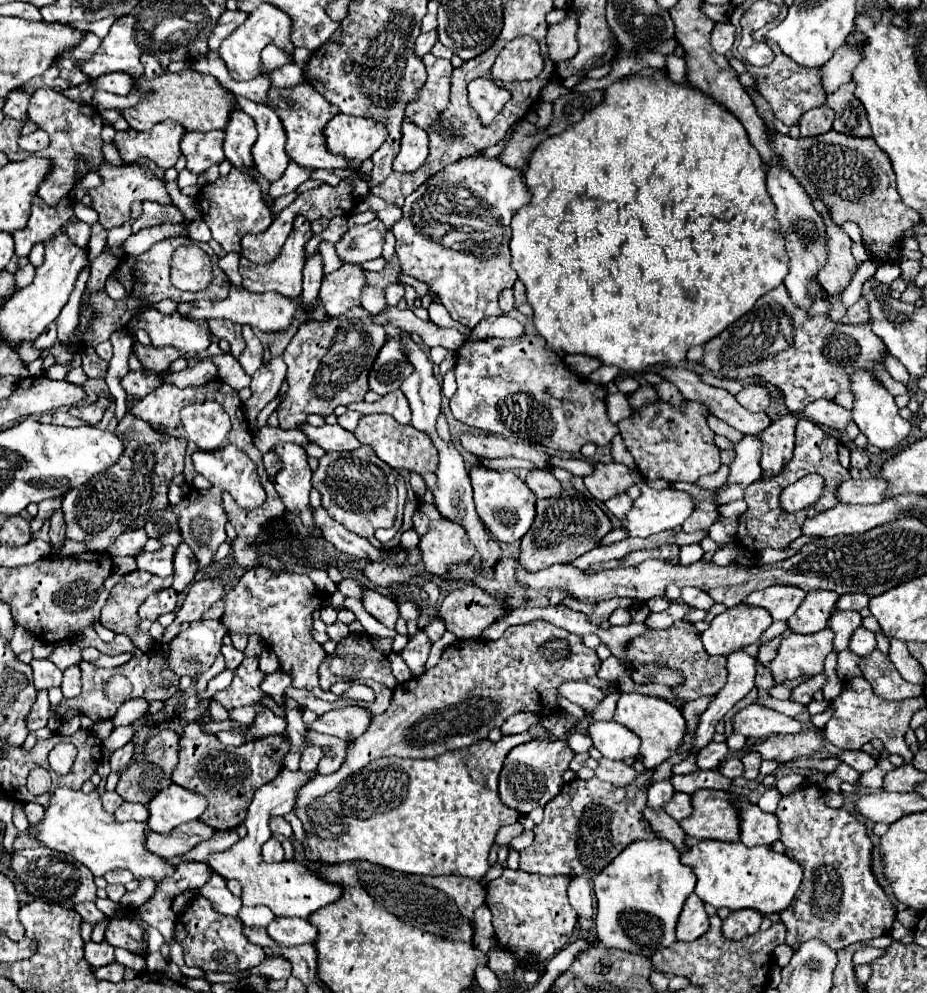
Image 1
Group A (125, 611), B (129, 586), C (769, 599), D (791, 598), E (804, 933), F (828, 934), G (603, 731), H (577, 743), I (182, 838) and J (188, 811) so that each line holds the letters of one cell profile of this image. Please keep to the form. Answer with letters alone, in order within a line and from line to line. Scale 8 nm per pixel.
A B
C D
E F
G
H
I
J

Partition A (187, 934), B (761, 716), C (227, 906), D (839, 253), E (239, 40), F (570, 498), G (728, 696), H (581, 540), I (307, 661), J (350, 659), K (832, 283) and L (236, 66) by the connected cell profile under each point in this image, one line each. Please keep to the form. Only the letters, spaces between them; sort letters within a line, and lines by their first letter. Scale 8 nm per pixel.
A
B
C
D K
E L
F H
G
I
J

